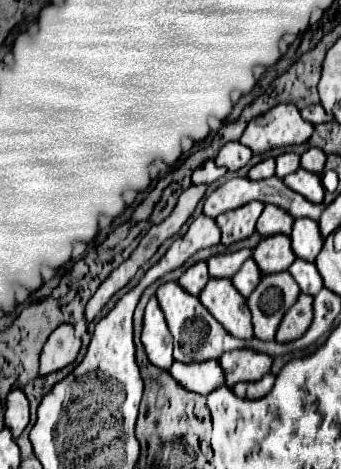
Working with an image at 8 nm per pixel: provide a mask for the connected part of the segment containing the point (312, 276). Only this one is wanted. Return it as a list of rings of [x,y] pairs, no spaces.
[[[296,259],[288,273],[294,277],[294,281],[298,283],[300,291],[302,293],[308,293],[308,295],[316,295],[324,285],[322,285],[322,277],[316,269],[314,263],[308,263],[308,261],[302,261],[302,259]]]

